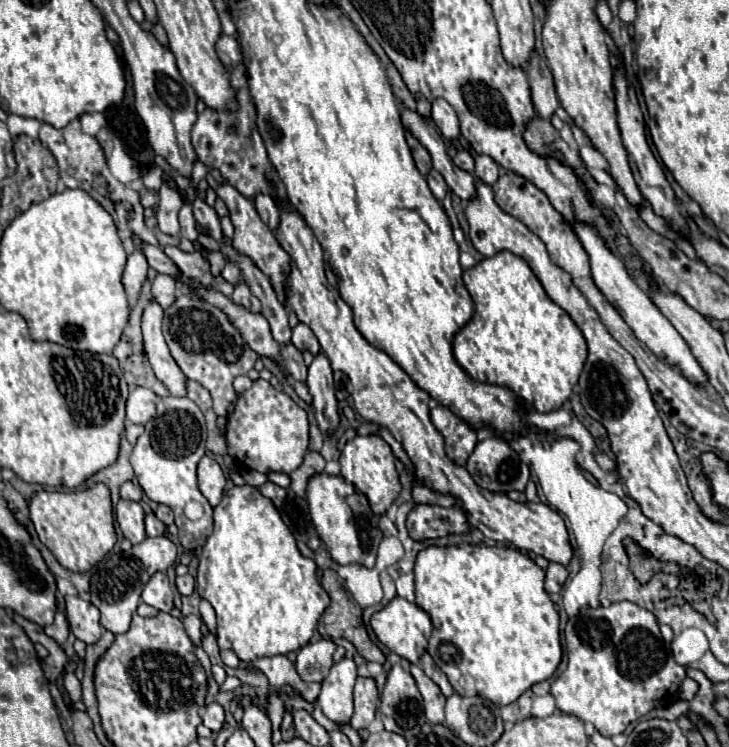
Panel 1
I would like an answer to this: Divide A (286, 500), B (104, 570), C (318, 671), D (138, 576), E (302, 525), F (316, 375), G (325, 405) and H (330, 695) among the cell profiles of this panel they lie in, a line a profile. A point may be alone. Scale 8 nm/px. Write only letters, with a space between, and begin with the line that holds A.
A E
B D
C
F G
H

